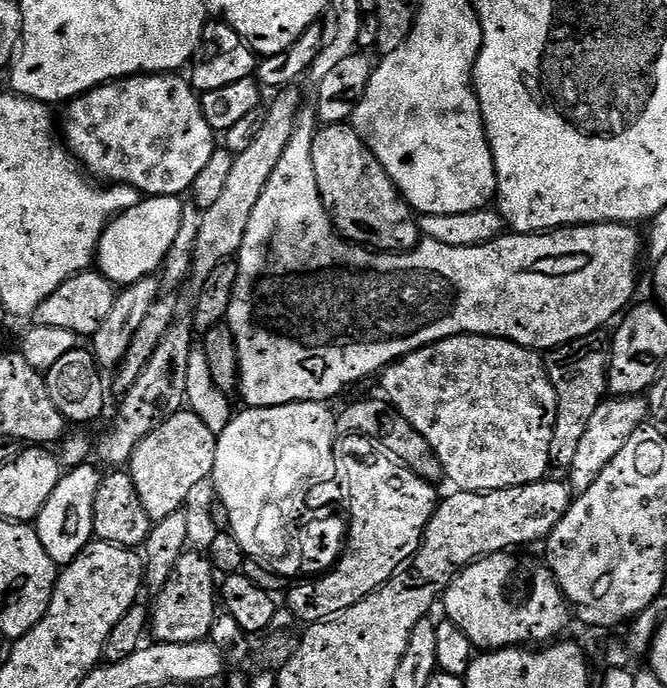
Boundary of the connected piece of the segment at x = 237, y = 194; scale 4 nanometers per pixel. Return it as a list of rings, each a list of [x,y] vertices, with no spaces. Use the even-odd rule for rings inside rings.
[[[299,87],[279,89],[272,100],[272,105],[267,105],[262,122],[262,130],[258,130],[258,138],[254,138],[254,146],[242,150],[234,162],[234,170],[226,181],[218,202],[214,206],[203,209],[202,230],[198,232],[198,242],[194,246],[190,284],[193,289],[199,290],[210,278],[210,274],[227,260],[233,259],[242,246],[242,238],[246,238],[246,229],[250,226],[250,218],[254,215],[254,206],[258,206],[258,198],[262,198],[262,190],[266,190],[266,182],[270,182],[270,174],[278,167],[282,154],[289,145],[294,130],[296,119],[300,117],[302,101],[300,101]]]

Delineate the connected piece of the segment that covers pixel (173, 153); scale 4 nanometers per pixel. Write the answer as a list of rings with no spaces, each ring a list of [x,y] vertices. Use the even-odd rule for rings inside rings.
[[[141,74],[114,80],[91,88],[67,105],[62,120],[62,139],[69,152],[80,161],[93,181],[108,186],[135,188],[145,197],[183,197],[202,174],[206,162],[218,147],[217,133],[212,131],[206,114],[202,114],[200,96],[180,74]]]

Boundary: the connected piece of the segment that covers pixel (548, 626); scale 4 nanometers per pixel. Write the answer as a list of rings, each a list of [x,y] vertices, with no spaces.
[[[507,551],[483,556],[481,560],[469,564],[467,568],[463,569],[444,591],[443,615],[451,620],[454,626],[458,626],[458,630],[462,630],[462,634],[466,634],[466,638],[470,638],[470,642],[478,650],[515,648],[527,645],[529,642],[552,642],[567,633],[564,631],[568,628],[568,616],[570,620],[570,605],[551,571],[543,570],[544,572],[537,574],[536,589],[529,594],[525,604],[512,604],[511,598],[508,597],[508,583],[511,582],[512,575],[516,572],[516,560],[512,556],[515,555],[509,554]]]

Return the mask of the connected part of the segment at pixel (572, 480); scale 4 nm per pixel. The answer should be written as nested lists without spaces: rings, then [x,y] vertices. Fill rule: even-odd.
[[[633,394],[630,396],[617,396],[615,398],[606,398],[594,412],[594,418],[590,418],[590,426],[586,434],[582,434],[582,442],[578,442],[578,451],[574,454],[574,462],[571,468],[567,469],[566,480],[573,493],[579,494],[590,490],[594,482],[598,482],[598,474],[614,462],[614,458],[630,442],[630,434],[634,430],[645,427],[649,419],[650,411],[647,399],[643,395]]]

